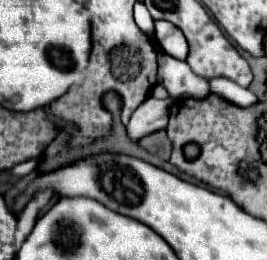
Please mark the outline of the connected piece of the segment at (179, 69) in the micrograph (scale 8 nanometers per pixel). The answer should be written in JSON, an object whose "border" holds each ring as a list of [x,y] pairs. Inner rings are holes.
{"border":[[[167,54],[157,56],[159,62],[159,84],[169,92],[169,98],[205,98],[209,94],[209,82],[201,76],[195,76],[195,72],[183,62]]]}

